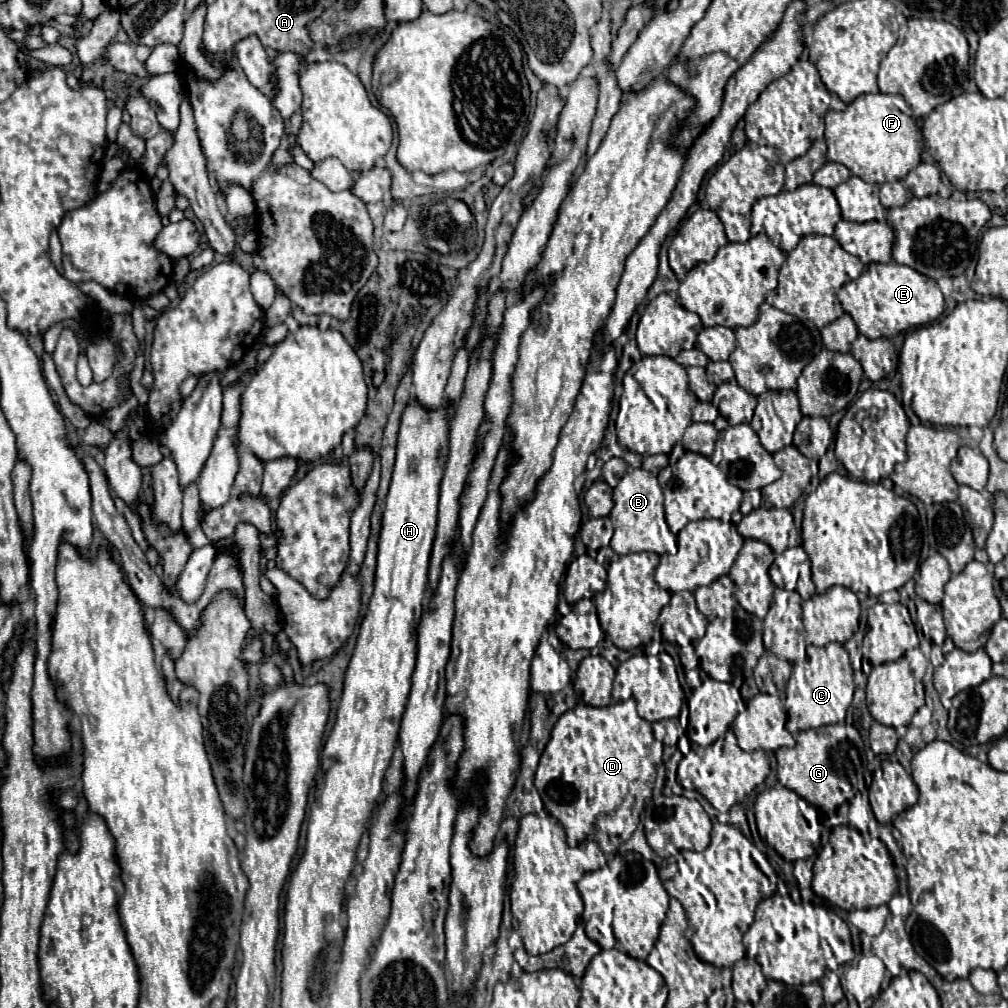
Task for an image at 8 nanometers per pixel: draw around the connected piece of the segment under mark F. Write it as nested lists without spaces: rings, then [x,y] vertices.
[[[861,94],[843,112],[829,110],[824,116],[824,138],[827,140],[827,160],[845,164],[851,174],[867,182],[897,182],[921,162],[921,130],[913,120],[909,105],[899,94]]]

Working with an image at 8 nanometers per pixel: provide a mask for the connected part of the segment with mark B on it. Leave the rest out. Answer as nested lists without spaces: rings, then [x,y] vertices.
[[[637,468],[627,472],[621,482],[613,490],[613,510],[609,514],[615,534],[610,541],[610,547],[617,554],[631,554],[631,552],[655,552],[655,554],[677,553],[677,538],[669,530],[665,520],[664,496],[657,484],[657,476],[651,472]]]

